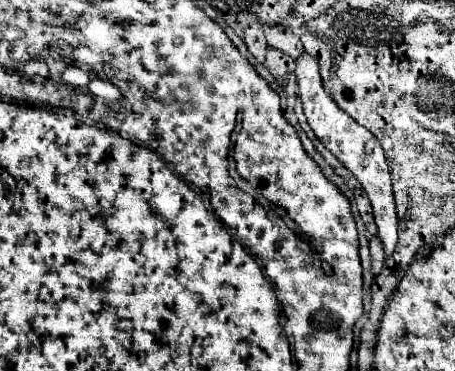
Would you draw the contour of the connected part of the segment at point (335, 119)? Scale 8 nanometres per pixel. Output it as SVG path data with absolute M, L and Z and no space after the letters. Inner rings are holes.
M302 53L296 59L296 79L298 79L298 95L302 99L308 125L312 127L316 137L324 143L324 147L330 153L334 153L346 165L346 169L352 171L354 177L362 183L362 189L368 193L368 199L372 203L372 213L374 213L374 219L378 225L378 237L384 243L386 257L390 257L394 253L396 241L398 241L398 219L396 219L396 203L394 203L394 195L392 195L392 179L390 179L390 171L388 171L388 163L386 163L382 145L368 129L364 129L350 115L346 115L346 111L342 111L330 95L326 95L326 91L322 87L318 61L312 55Z

